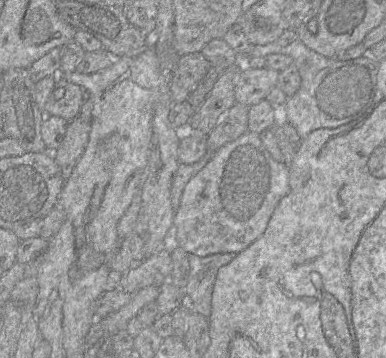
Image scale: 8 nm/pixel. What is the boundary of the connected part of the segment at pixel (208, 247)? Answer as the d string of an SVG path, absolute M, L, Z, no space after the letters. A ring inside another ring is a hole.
M246 131L236 140L222 146L217 151L212 153L212 157L208 163L201 169L196 175L194 175L186 184L180 206L175 211L173 225L177 229L177 242L186 253L194 254L199 257L205 257L212 254L222 253L239 253L246 249L250 244L257 240L266 230L268 222L277 207L280 200L289 191L289 168L283 162L276 161L268 152L264 144L262 143L259 134Z

